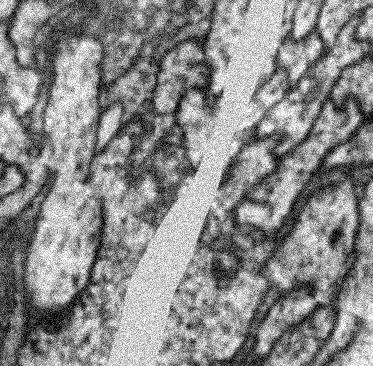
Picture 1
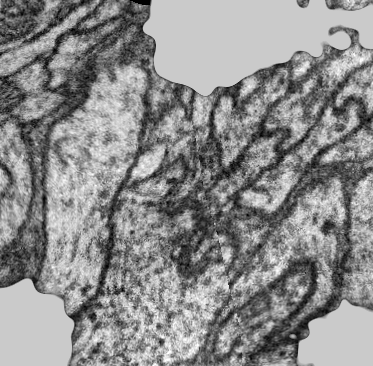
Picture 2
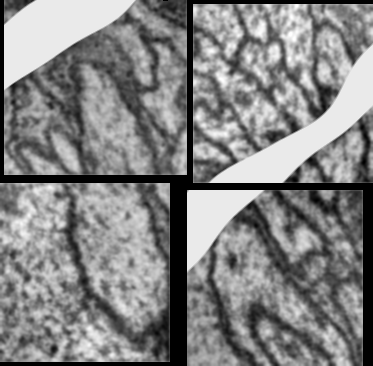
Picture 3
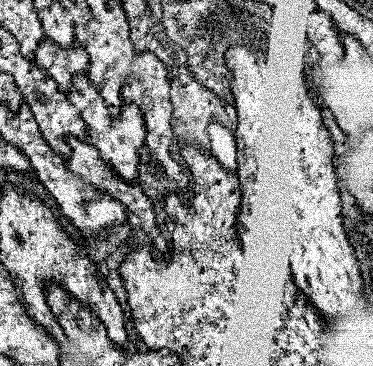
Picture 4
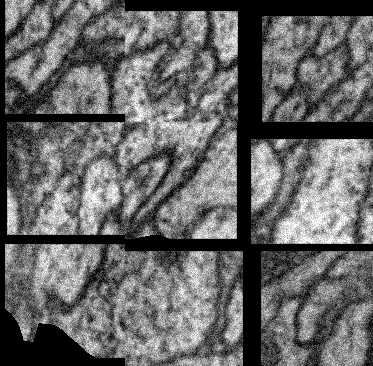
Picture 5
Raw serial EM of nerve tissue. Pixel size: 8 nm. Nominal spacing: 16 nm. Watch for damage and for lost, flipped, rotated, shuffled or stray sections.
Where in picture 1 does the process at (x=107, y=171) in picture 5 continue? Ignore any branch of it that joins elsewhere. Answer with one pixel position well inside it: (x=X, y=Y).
(x=183, y=70)

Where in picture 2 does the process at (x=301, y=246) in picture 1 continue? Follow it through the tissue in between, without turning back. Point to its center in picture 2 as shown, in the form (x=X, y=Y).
(x=315, y=234)

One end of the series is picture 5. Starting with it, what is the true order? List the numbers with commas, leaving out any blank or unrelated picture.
5, 3, 4, 1, 2

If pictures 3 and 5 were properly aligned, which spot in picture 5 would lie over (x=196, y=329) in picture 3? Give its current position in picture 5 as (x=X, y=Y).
(x=229, y=165)

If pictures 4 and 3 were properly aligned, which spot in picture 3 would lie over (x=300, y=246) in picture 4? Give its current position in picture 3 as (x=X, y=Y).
(x=100, y=254)

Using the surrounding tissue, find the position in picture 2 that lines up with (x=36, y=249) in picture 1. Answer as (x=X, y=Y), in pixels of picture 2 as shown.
(x=47, y=262)

